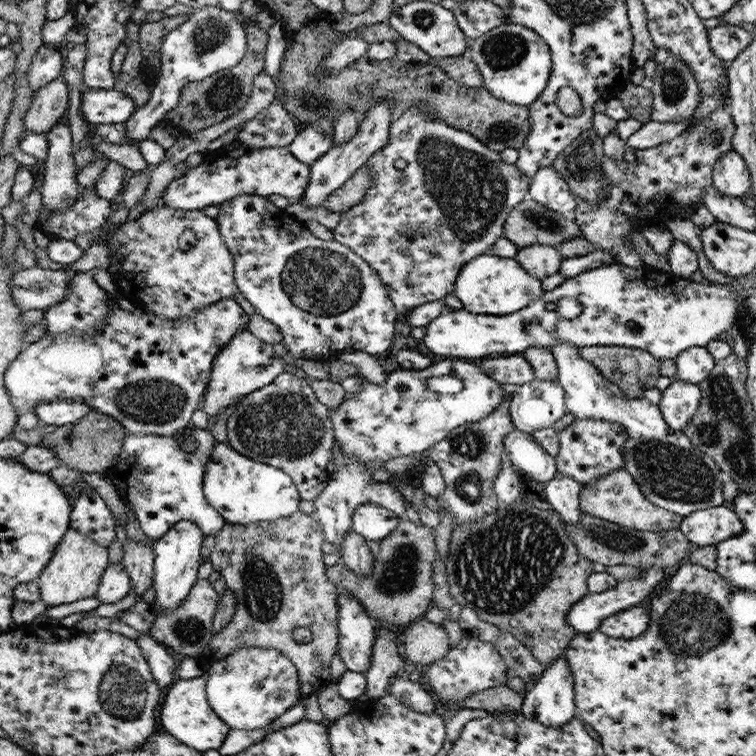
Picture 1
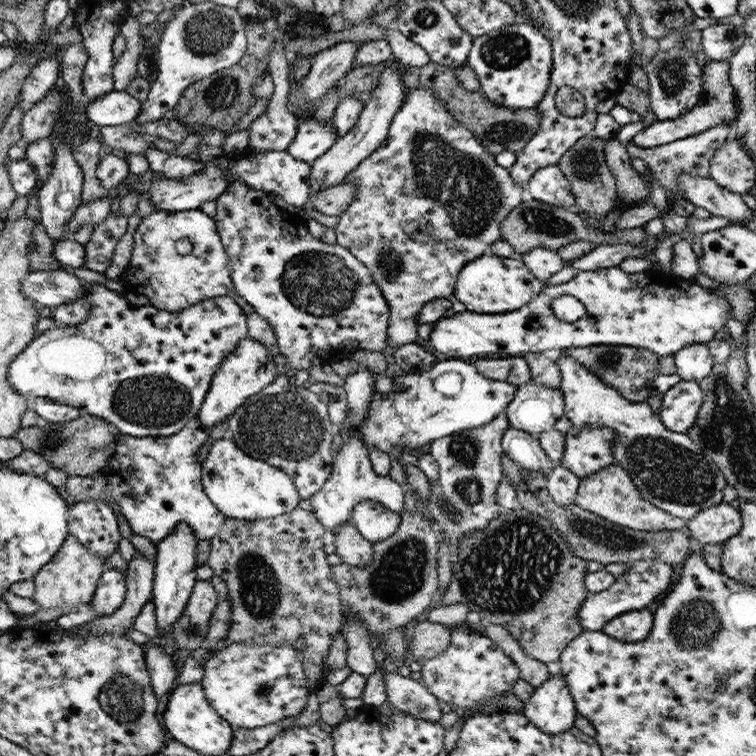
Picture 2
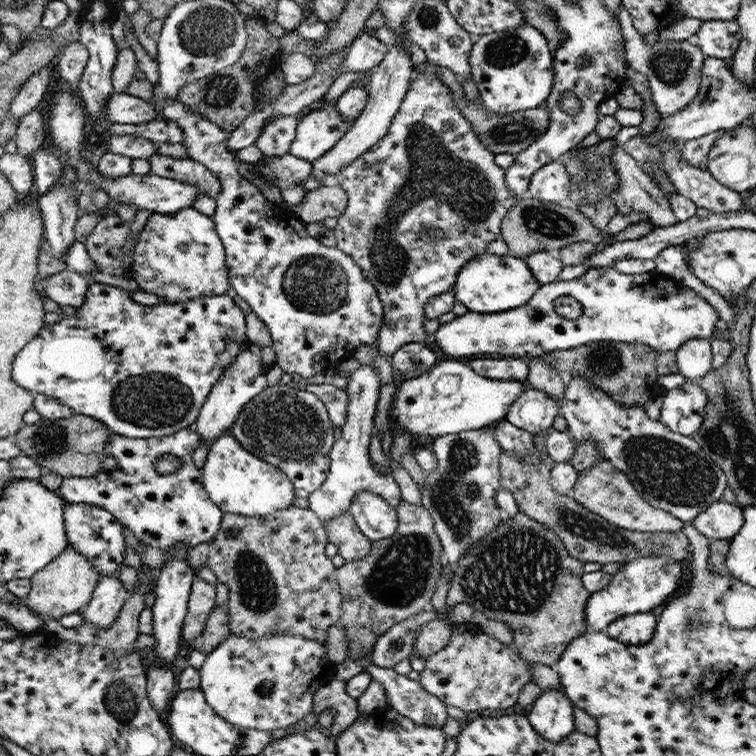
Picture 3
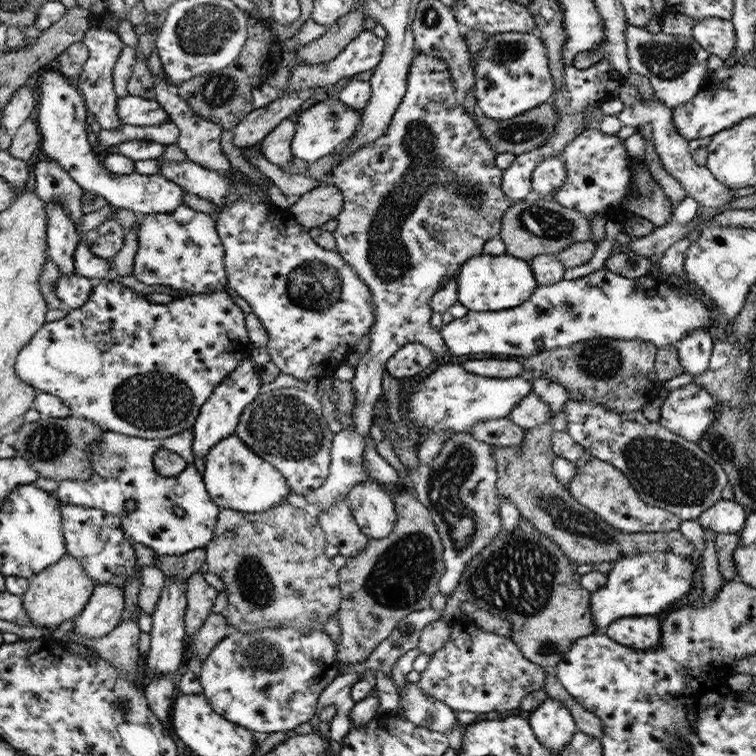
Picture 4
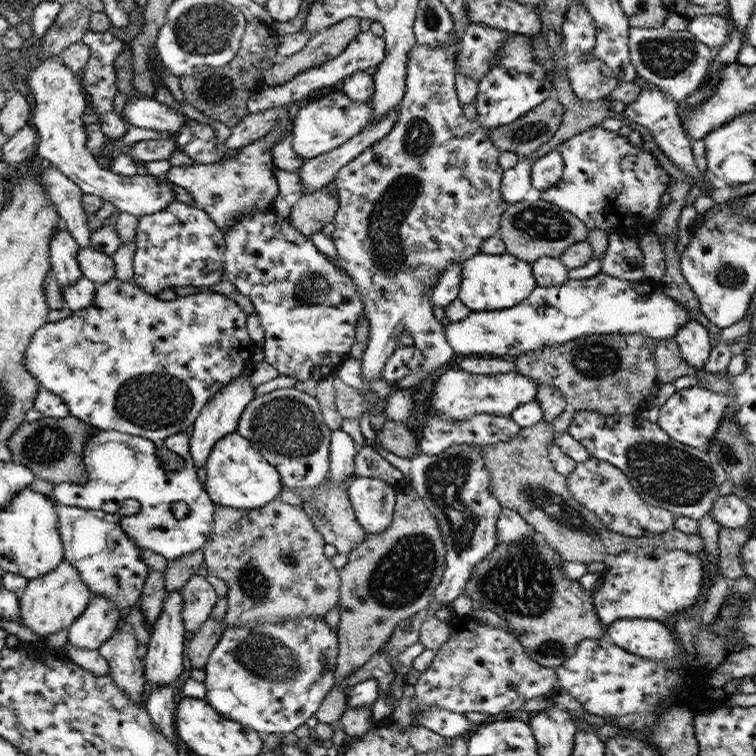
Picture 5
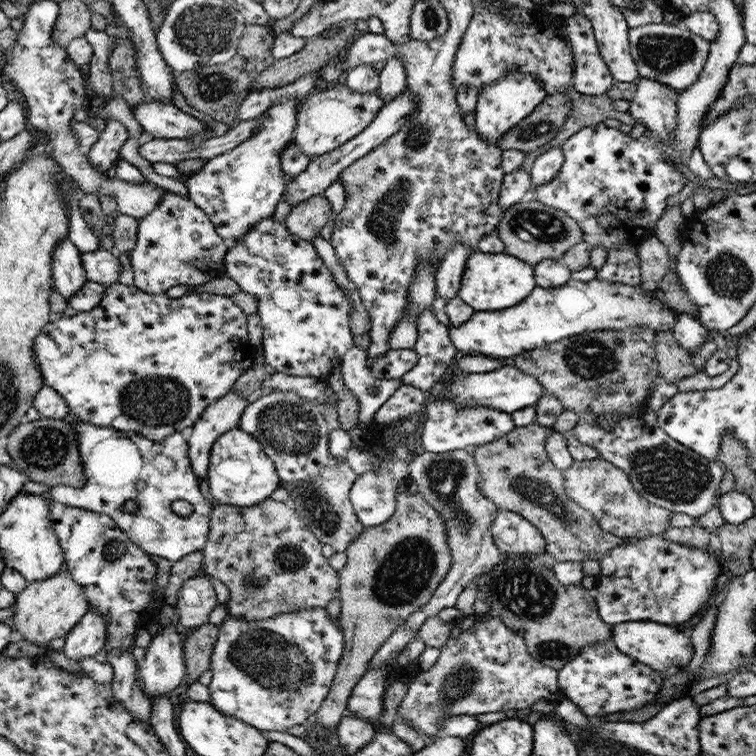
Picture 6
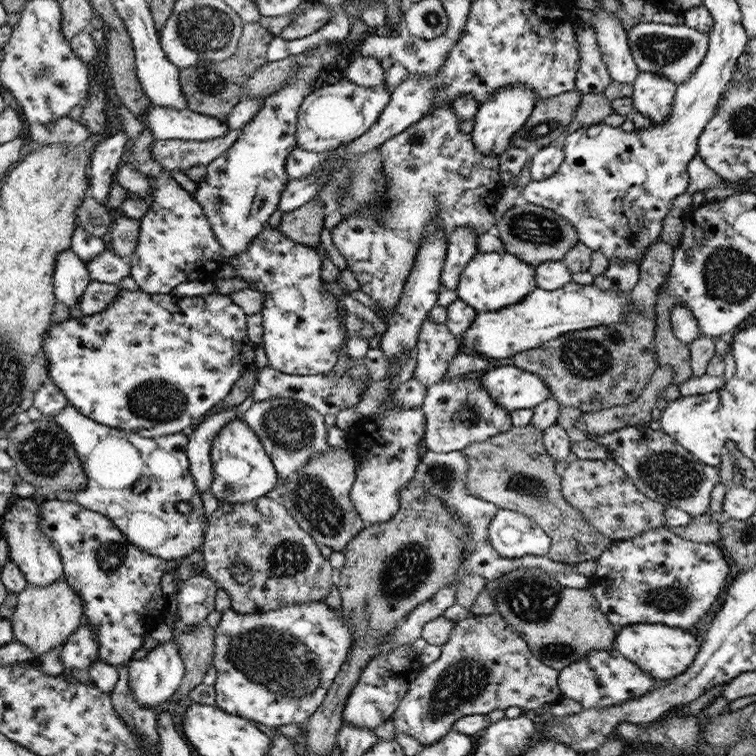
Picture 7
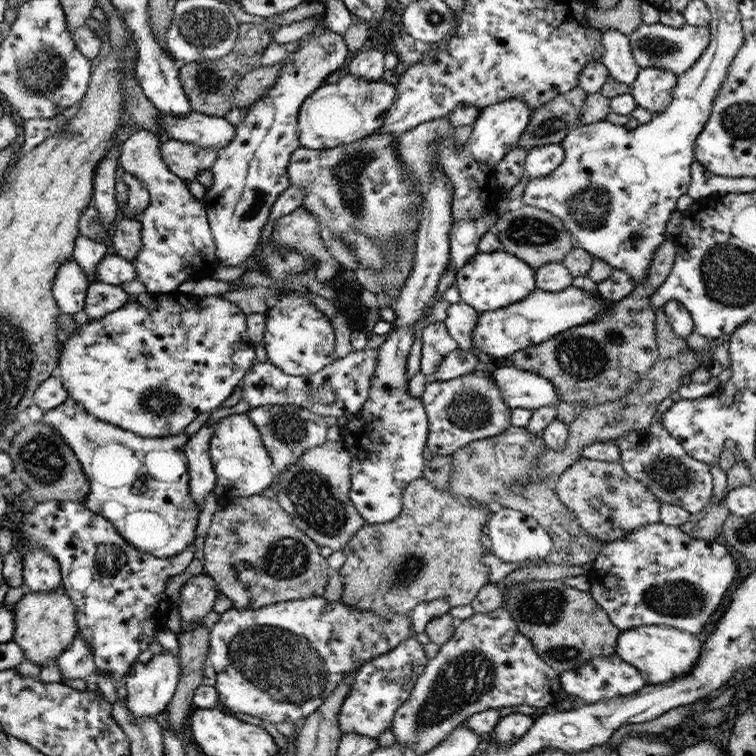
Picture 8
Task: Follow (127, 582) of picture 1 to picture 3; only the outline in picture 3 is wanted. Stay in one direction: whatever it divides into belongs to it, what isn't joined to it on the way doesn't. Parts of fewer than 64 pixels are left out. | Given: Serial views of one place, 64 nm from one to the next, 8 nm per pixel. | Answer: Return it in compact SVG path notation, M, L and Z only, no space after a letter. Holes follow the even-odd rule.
M116 575L100 578L92 601L84 608L83 624L92 624L98 630L108 630L120 616L128 601L128 591Z

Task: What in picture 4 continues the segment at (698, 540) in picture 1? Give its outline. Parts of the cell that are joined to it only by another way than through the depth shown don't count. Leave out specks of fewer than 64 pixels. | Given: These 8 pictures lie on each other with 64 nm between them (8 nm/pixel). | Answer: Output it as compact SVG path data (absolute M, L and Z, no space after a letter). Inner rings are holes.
M720 499L705 510L697 521L702 528L718 534L736 534L745 525L748 510L734 499Z

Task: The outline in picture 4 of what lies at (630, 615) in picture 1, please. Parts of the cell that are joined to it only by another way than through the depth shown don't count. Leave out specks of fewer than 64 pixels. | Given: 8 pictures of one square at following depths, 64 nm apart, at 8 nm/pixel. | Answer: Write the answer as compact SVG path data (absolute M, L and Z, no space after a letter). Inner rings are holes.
M654 616L620 618L603 632L630 650L656 650L663 642L662 622Z

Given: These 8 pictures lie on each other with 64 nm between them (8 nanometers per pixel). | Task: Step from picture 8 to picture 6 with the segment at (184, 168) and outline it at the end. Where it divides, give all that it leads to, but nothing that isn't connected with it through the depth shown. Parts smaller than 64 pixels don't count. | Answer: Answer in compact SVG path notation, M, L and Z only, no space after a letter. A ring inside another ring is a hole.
M260 117L237 123L218 138L208 138L204 142L192 142L186 139L153 139L141 142L140 156L151 164L166 162L176 166L180 160L212 160L216 156L242 145L248 141L260 127Z

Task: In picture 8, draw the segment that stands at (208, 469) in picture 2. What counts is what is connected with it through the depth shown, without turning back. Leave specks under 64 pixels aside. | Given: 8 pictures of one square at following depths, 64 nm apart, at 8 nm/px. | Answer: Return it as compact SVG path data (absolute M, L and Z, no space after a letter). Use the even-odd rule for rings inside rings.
M235 413L220 419L215 426L214 437L211 438L212 463L217 473L217 486L214 495L220 496L223 500L231 500L236 497L260 495L263 490L274 484L277 472L273 468L273 459L266 450L264 439L261 437L260 430L254 426L252 419L247 413Z

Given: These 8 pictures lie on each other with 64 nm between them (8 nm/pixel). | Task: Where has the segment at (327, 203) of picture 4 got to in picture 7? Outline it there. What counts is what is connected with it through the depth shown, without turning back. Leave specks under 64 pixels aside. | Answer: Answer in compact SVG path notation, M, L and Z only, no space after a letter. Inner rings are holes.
M309 201L283 215L280 230L294 242L312 247L316 250L320 243L320 232L324 226L325 212L319 202Z

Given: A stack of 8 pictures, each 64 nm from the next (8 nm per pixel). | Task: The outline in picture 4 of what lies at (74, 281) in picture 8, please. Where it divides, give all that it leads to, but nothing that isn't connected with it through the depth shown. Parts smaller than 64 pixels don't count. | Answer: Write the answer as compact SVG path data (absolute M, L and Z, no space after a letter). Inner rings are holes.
M60 204L46 205L48 222L48 256L58 266L60 275L76 274L74 252L80 243L78 232L69 214Z

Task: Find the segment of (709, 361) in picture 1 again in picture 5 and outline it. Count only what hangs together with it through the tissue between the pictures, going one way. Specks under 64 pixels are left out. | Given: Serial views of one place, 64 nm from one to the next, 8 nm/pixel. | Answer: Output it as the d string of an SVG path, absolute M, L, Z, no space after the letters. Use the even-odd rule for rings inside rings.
M691 320L677 332L675 339L684 360L696 370L702 369L712 347L706 327L696 320Z

